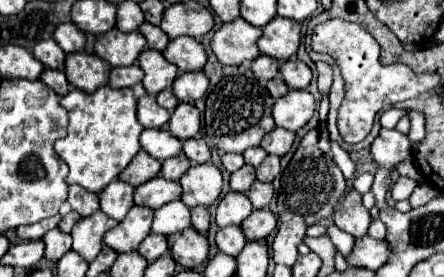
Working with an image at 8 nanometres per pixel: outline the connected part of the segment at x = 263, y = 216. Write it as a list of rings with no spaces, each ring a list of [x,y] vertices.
[[[254,209],[240,227],[248,241],[264,241],[276,229],[276,217],[270,209]]]

